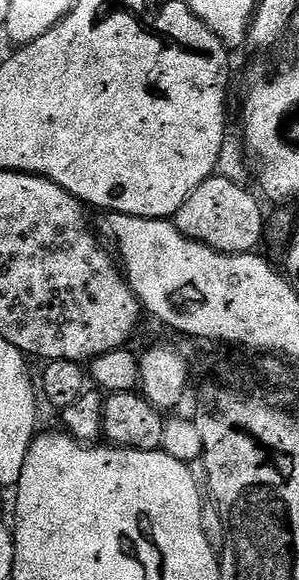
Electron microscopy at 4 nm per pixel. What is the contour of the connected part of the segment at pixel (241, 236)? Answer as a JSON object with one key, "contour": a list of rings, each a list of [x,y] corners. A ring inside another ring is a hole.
{"contour":[[[208,178],[177,209],[171,221],[191,240],[224,254],[251,254],[267,234],[267,214],[261,211],[262,199],[229,178]]]}

